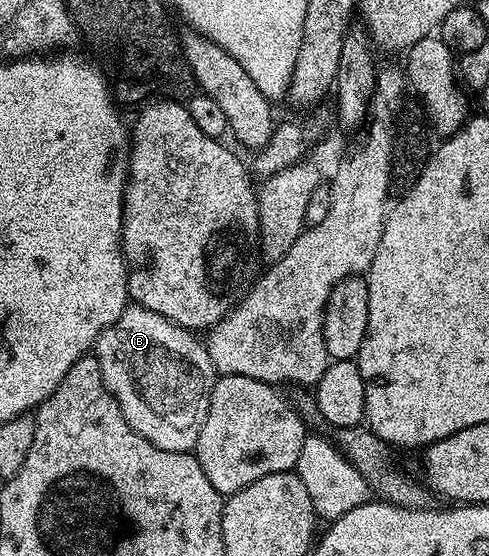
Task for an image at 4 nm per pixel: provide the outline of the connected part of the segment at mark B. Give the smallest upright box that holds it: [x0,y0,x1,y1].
[94,304,218,451]

